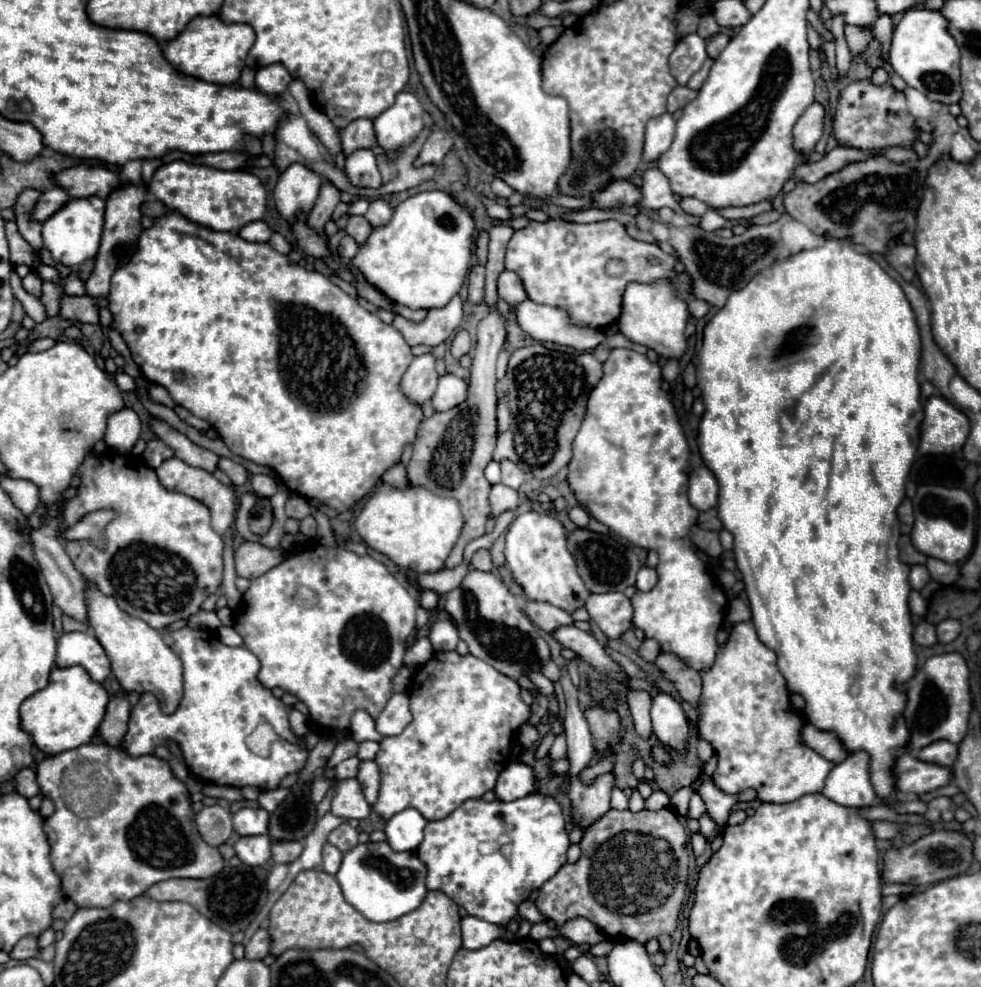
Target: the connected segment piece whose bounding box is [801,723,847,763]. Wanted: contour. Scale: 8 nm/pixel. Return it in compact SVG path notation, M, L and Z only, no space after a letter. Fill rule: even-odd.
M807 723L801 735L803 735L805 745L817 745L817 753L833 763L841 763L847 757L845 745L839 741L839 737L833 731L823 731Z

